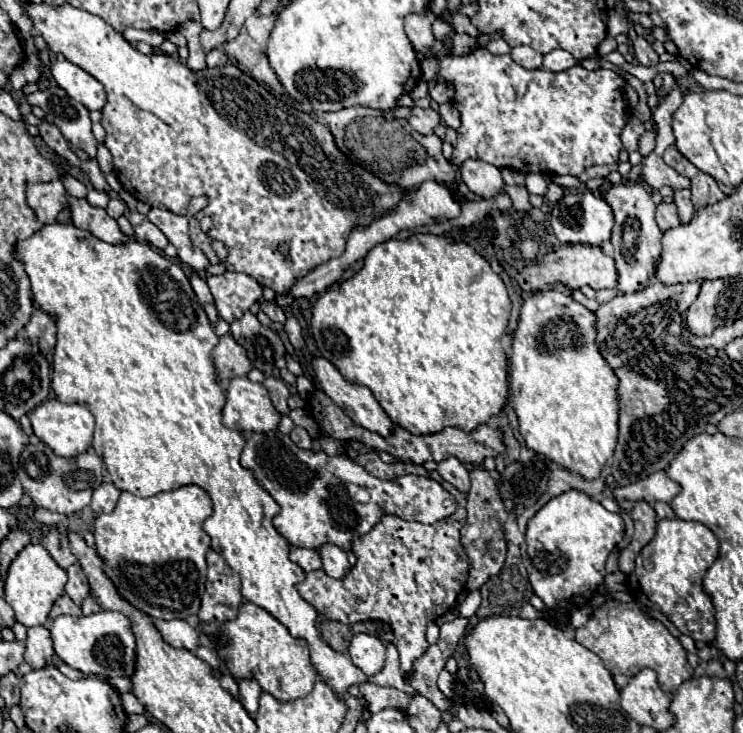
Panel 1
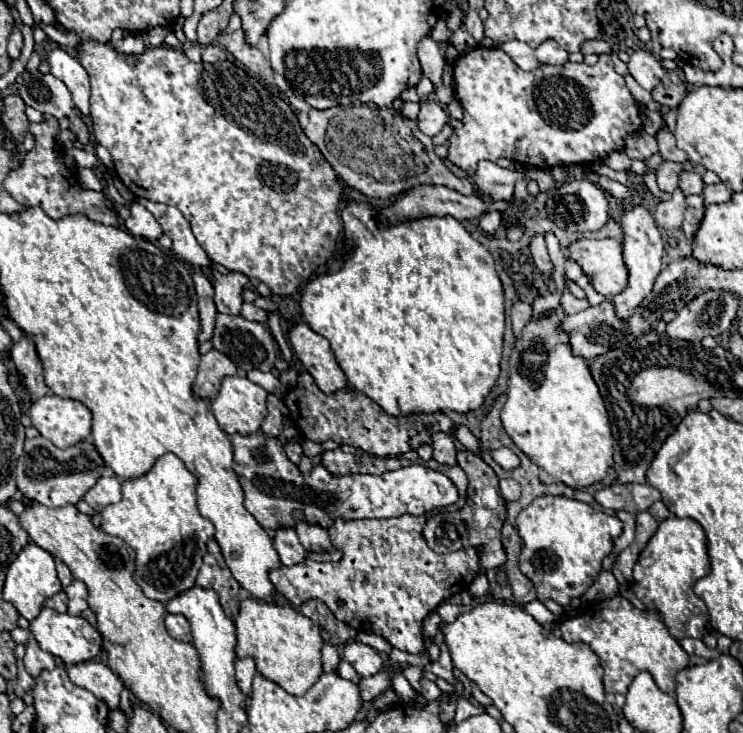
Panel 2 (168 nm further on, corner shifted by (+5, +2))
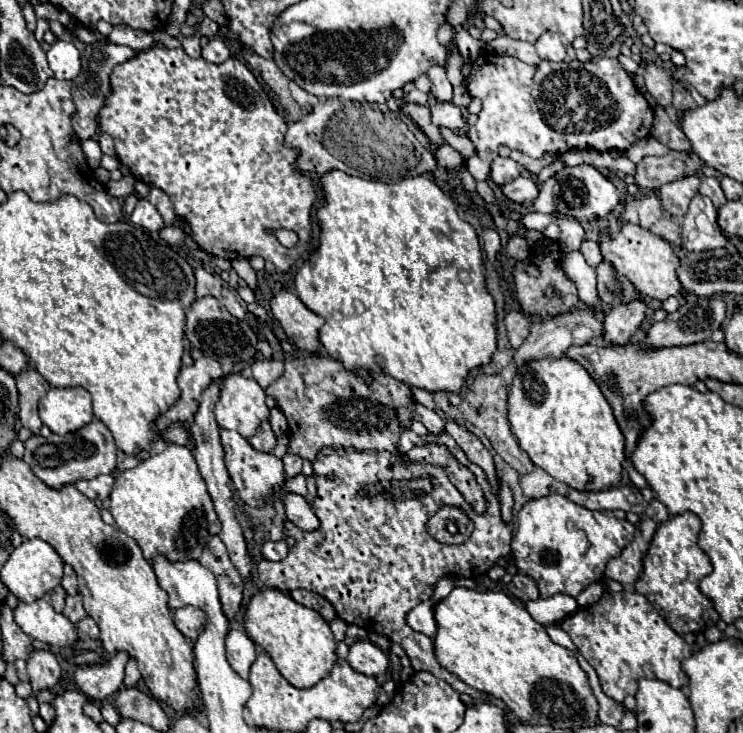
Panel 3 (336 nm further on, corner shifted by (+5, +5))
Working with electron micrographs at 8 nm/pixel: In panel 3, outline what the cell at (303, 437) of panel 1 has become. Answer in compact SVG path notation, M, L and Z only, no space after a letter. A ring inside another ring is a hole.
M285 454L285 458L283 458L283 466L285 466L287 478L293 478L293 476L301 474L301 466L303 466L303 460L301 460L299 456L293 456L293 454Z

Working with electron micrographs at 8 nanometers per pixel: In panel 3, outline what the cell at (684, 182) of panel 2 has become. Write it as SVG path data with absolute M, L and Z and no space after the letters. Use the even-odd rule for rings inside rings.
M703 178L703 184L701 184L699 192L703 196L709 196L711 202L715 204L715 208L721 208L727 202L727 198L723 196L723 190L721 190L721 184L719 184L717 178Z

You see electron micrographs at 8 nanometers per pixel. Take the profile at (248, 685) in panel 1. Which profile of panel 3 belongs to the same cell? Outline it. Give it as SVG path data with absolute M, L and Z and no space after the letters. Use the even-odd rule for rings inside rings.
M231 628L229 634L227 634L227 640L225 640L225 646L227 646L227 660L229 660L231 668L239 676L247 678L249 668L257 658L257 652L255 652L255 646L253 646L251 638L243 630Z

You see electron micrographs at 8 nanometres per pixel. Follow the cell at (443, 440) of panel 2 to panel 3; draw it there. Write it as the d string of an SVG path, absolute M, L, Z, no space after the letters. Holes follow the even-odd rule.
M411 402L411 410L413 410L413 418L423 422L429 432L441 434L445 430L445 420L437 412L433 412L431 408L427 408L427 406L419 404L419 402Z

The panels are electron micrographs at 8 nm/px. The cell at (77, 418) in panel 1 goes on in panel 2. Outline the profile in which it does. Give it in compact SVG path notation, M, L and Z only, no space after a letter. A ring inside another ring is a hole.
M45 395L31 405L29 417L33 427L59 449L73 447L91 435L91 411L73 399Z

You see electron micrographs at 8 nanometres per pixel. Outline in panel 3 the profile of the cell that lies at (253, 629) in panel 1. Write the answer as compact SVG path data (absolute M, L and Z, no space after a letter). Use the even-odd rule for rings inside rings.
M269 588L251 598L245 610L245 630L247 636L273 658L277 670L295 688L315 686L337 662L337 642L325 618L319 612L297 604L281 590Z

